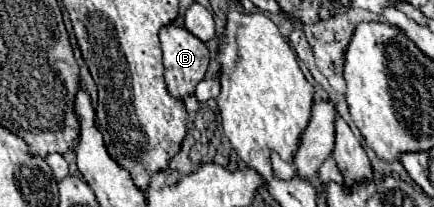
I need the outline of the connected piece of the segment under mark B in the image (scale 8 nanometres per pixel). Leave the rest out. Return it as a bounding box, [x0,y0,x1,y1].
[161,24,209,98]

